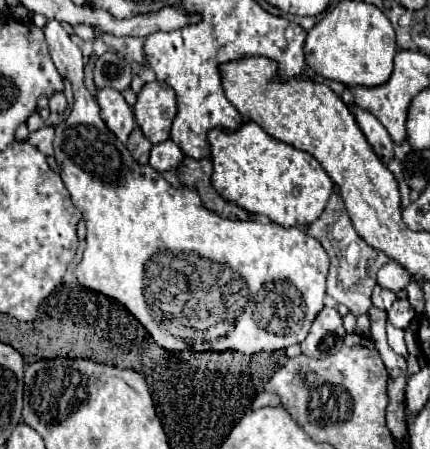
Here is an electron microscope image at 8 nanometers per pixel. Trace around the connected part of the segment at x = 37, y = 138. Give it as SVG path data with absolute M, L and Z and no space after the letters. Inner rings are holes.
M43 127L43 129L35 131L35 133L31 133L27 141L29 141L35 149L39 149L41 153L53 155L53 135L55 135L55 129L53 129L53 127Z

